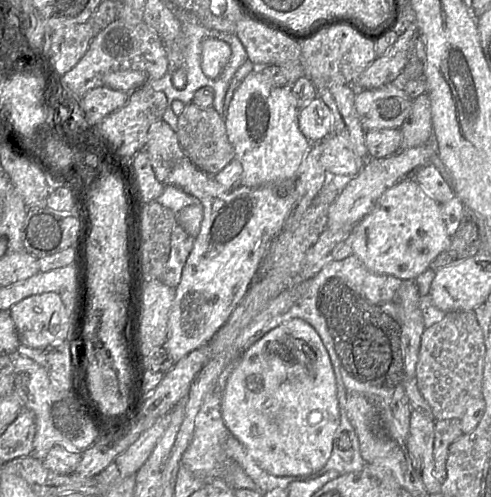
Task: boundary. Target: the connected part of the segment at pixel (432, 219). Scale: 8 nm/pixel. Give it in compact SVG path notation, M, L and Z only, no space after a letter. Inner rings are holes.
M405 178L387 189L372 210L355 225L353 233L352 254L370 272L403 281L415 281L451 243L441 205L413 178Z

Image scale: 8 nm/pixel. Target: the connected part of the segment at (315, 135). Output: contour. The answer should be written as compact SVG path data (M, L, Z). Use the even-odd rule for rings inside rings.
M319 97L298 113L299 129L311 143L320 142L332 134L332 119L330 108Z

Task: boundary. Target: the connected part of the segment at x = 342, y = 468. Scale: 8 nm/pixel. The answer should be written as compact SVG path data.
M334 370L334 372L336 376L337 395L338 395L339 406L340 406L341 420L340 420L340 425L337 428L337 431L334 436L333 450L331 456L321 470L317 471L316 473L310 476L302 476L302 477L295 477L295 478L302 478L302 480L314 479L331 470L335 470L339 473L339 475L343 475L343 474L360 471L366 464L366 462L361 456L360 444L359 444L357 433L354 427L352 426L351 422L349 421L346 413L346 400L347 400L348 391L345 385L343 384L340 370Z

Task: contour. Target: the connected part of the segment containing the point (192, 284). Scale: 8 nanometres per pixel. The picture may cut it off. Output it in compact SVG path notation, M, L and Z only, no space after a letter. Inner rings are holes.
M187 156L175 165L168 176L167 184L175 185L185 193L198 198L204 212L200 232L194 240L182 278L175 289L175 298L169 313L168 335L163 347L176 364L192 351L209 344L243 300L257 280L259 266L273 240L283 230L285 221L296 201L297 192L296 179L256 188L241 185L233 191L227 191L215 181L214 176L199 169Z

